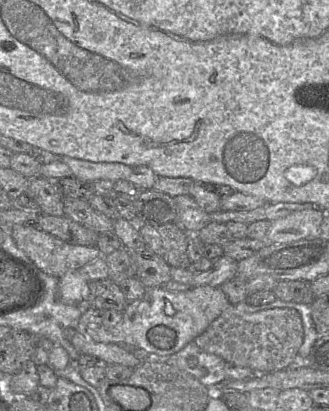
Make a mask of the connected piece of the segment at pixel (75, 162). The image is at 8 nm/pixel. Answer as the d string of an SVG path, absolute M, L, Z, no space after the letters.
M61 157L61 160L68 165L74 177L84 182L129 180L133 169L121 163L90 162L71 157Z

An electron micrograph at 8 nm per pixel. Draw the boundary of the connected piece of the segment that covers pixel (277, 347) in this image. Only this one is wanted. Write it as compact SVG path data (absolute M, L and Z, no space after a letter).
M230 304L194 342L202 350L217 355L227 364L246 367L255 373L270 373L289 368L299 362L304 329L301 315L292 308L274 308L255 313L239 311Z

